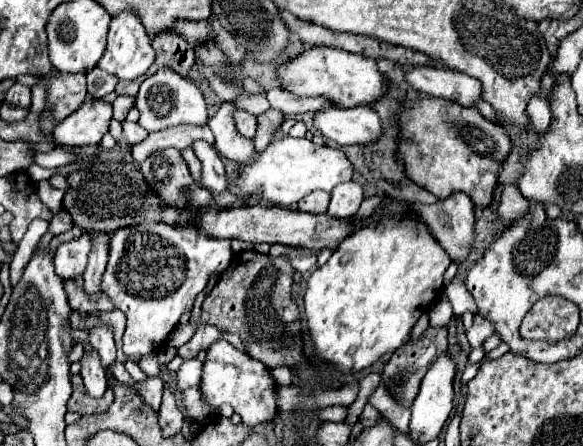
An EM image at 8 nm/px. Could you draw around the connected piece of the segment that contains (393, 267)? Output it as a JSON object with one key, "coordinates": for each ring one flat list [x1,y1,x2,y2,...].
{"coordinates":[[382,220,382,224,378,224,378,228,362,228,362,232,354,232,354,236,350,236,350,240,346,240,346,244,342,244,342,248,338,248,338,252,334,252,330,256,330,260,308,278,308,290,304,294,304,308,306,308,308,332,310,332,310,338,314,344,314,354,320,360,324,360,326,364,332,364,336,370,346,374,346,372,360,372,360,370,372,366,380,356,392,354,394,350,404,346,410,340,410,332,412,332,414,324,418,322,418,318,438,300,438,296,442,292,442,278,444,278,444,272,450,266,450,262,452,262,450,256,434,240,434,236,428,232,426,224,422,224,422,228,414,228,414,224,406,224,406,220,402,220,402,224,398,224,398,220]]}

